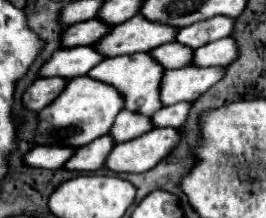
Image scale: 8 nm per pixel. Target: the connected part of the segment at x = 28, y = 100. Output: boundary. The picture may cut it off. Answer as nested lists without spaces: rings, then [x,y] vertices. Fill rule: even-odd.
[[[36,79],[22,95],[22,107],[26,111],[42,111],[60,91],[64,89],[66,79]]]

